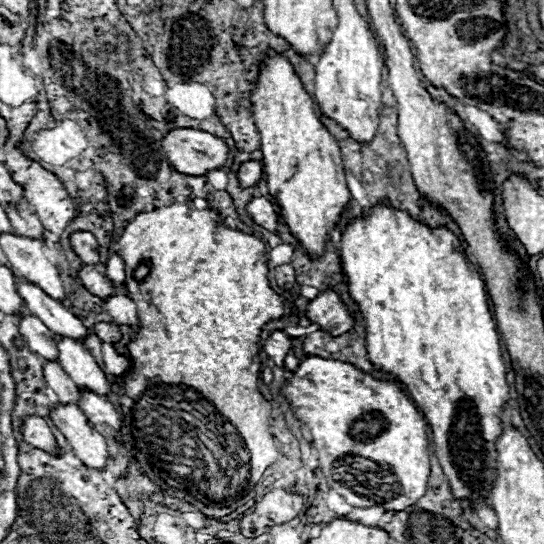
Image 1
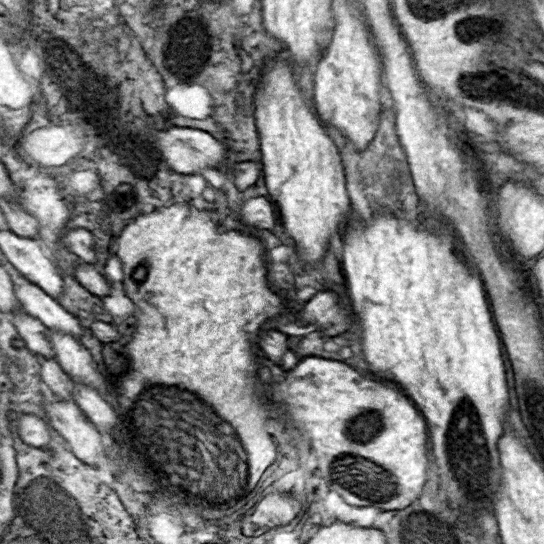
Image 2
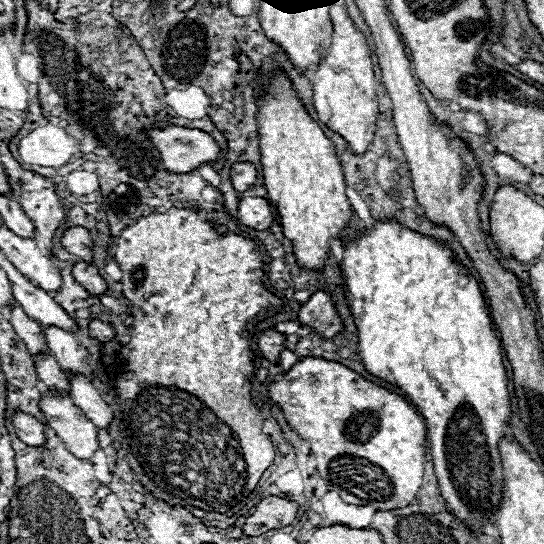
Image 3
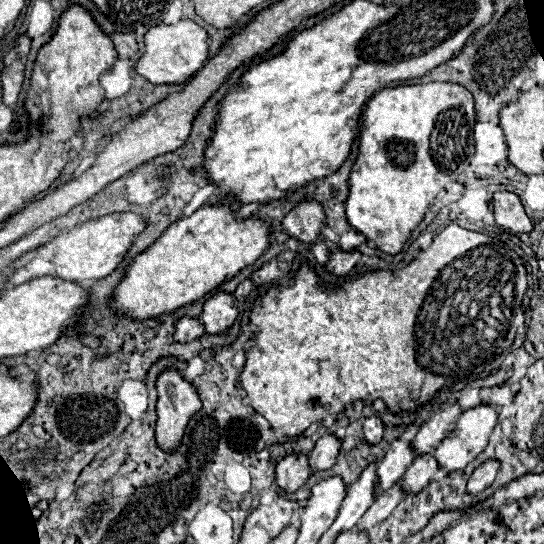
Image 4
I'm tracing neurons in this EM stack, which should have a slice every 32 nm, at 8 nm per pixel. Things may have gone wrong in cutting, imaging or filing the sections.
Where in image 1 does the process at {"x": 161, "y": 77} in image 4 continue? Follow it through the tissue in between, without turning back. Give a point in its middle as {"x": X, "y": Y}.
{"x": 532, "y": 217}

